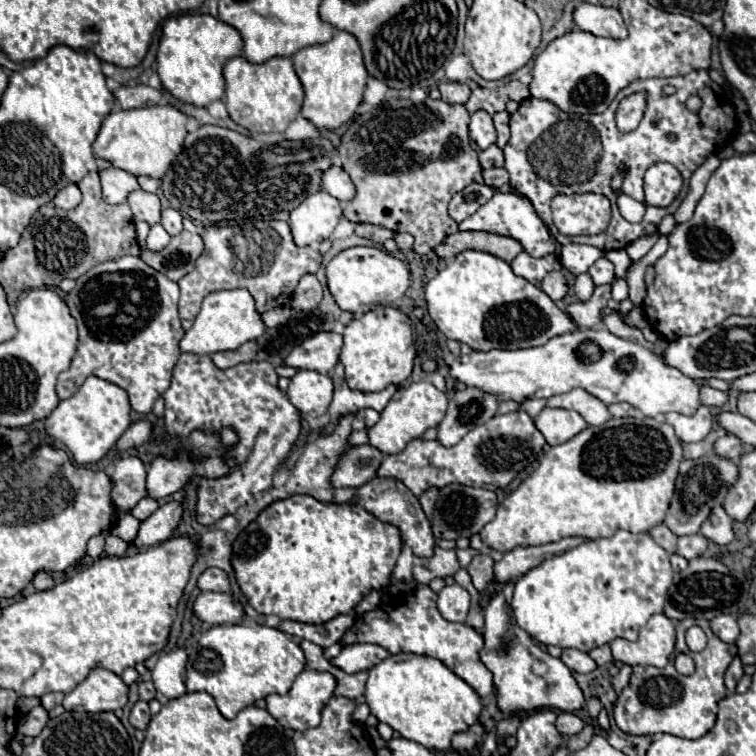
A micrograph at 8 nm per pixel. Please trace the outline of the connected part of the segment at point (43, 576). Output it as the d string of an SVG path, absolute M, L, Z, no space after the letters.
M39 572L39 574L35 574L35 578L33 578L33 586L35 586L37 590L49 590L49 588L55 586L55 582L53 582L53 578L51 578L47 572Z

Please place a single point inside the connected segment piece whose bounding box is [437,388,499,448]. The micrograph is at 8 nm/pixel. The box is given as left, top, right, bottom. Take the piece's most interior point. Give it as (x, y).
(469, 408)

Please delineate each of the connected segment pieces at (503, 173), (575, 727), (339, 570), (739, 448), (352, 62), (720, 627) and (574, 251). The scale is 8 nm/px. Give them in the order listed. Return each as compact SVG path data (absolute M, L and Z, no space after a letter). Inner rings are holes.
M489 168L483 170L483 180L491 188L503 188L509 182L509 174L505 168Z
M561 712L557 716L557 730L565 736L573 736L573 734L579 734L585 726L585 722L577 716L577 714L571 714L571 712Z
M293 494L289 498L283 500L275 500L273 504L269 504L265 510L259 512L259 516L235 538L233 542L233 556L231 556L231 566L235 570L235 578L237 584L243 592L243 596L247 598L247 602L259 612L259 614L275 614L281 620L297 620L297 622L307 622L307 624L325 624L331 618L339 616L339 614L347 614L351 612L361 600L363 596L367 596L371 590L381 590L383 586L389 584L393 568L397 564L397 558L401 554L401 534L393 524L381 522L377 520L373 514L369 514L359 502L355 504L325 504L315 500L313 496L305 496L305 494ZM255 534L261 534L265 538L263 544L255 544Z
M731 434L717 438L715 444L713 444L713 454L721 456L721 458L727 458L727 460L733 460L733 462L735 462L743 452L745 452L745 446L741 444L741 440L737 440L737 438L731 436Z
M337 30L329 42L301 48L293 54L293 66L305 88L301 114L319 130L335 130L355 116L355 110L363 100L363 90L369 74L363 64L359 42L353 34Z
M721 614L721 616L715 616L711 620L711 630L717 638L721 638L723 642L735 642L737 636L739 636L739 626L737 626L737 620L729 614Z
M567 244L561 250L561 264L571 272L571 274L583 274L591 268L595 260L599 260L603 252L595 246L585 246L585 244Z

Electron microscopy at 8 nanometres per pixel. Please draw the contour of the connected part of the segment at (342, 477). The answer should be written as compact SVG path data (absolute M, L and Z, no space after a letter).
M365 444L365 446L353 446L347 450L331 476L331 482L335 488L359 488L361 484L373 480L377 476L377 468L381 466L383 452Z

